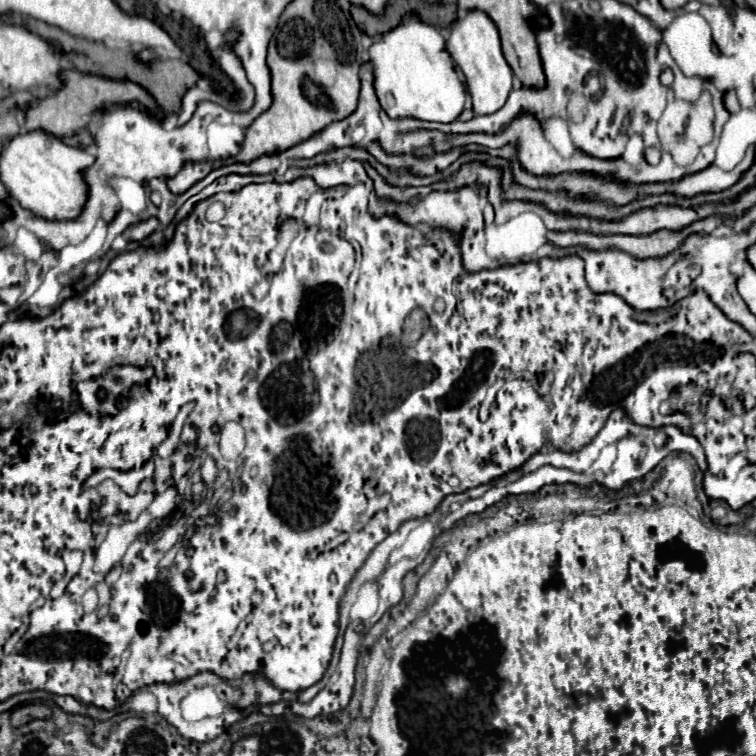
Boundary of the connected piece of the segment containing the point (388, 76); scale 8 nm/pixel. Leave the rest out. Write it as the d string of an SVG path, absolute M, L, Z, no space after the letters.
M416 14L404 16L396 28L380 34L368 48L368 54L374 70L376 96L388 116L452 122L464 110L464 84L444 50L444 38L438 28L424 24Z

